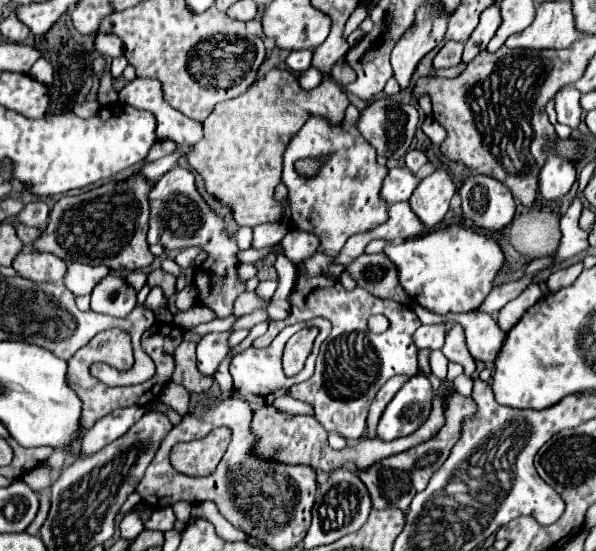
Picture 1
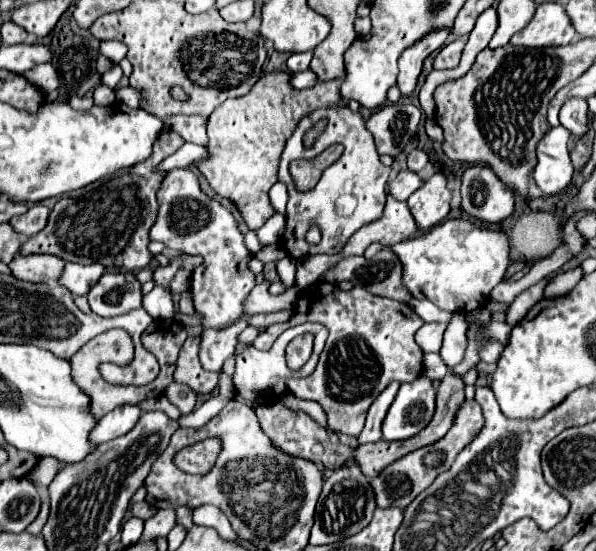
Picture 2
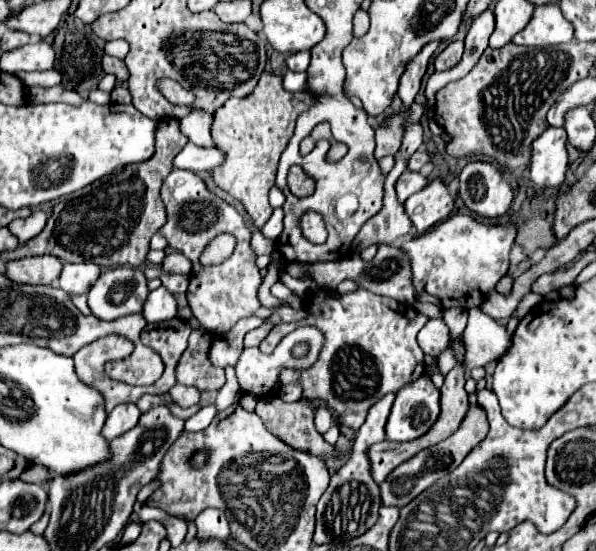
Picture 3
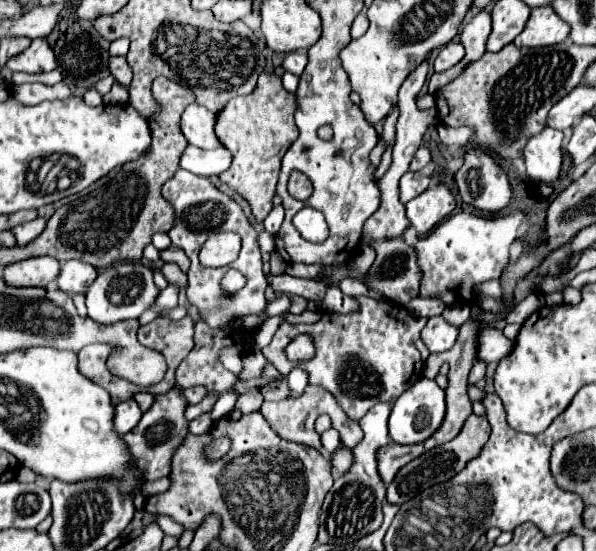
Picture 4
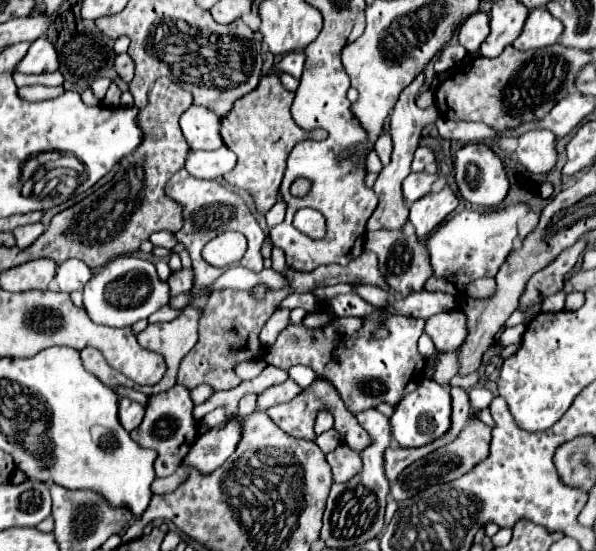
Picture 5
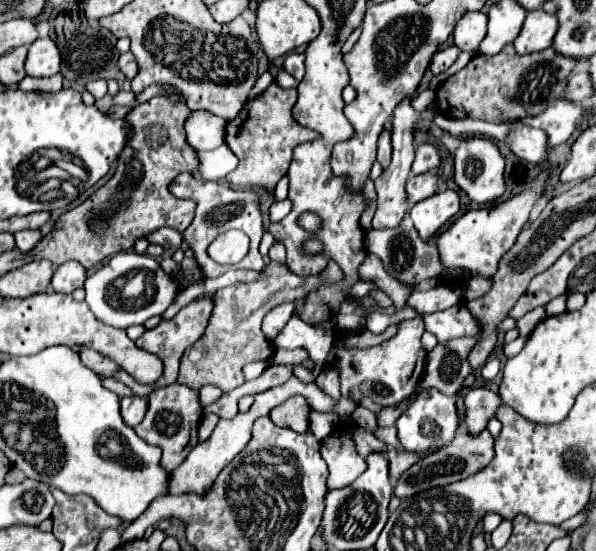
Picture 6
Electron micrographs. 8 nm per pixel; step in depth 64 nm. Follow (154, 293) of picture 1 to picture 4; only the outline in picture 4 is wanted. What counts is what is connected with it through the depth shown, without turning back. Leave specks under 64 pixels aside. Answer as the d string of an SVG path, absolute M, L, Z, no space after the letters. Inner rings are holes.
M167 286L160 292L160 296L158 296L158 302L156 302L156 306L152 308L152 310L148 310L144 316L140 316L140 326L144 326L144 324L148 324L148 322L152 322L152 320L156 320L156 318L160 318L160 314L164 312L164 310L170 310L170 308L174 308L176 304L178 304L178 292L180 292L180 288L178 286Z

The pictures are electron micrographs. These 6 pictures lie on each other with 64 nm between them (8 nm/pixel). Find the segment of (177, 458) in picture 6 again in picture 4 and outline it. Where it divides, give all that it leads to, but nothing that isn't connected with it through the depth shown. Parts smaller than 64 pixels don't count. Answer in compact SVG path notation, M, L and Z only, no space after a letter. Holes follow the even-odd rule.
M176 386L170 392L156 396L154 404L144 412L140 424L132 432L124 434L124 440L130 446L132 456L136 456L142 462L142 468L146 472L144 474L146 480L156 480L156 478L168 476L170 462L172 462L172 452L182 444L184 436L188 434L188 424L190 422L184 416L186 406L188 406L188 402L182 396L180 388Z

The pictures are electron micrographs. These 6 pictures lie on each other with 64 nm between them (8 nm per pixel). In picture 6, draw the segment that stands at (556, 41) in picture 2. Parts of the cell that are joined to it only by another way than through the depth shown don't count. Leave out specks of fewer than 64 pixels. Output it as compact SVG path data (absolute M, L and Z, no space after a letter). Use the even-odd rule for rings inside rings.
M544 10L528 12L524 26L522 26L522 32L514 40L516 52L530 54L530 52L540 52L544 48L550 48L556 30L558 30L556 16L552 16Z

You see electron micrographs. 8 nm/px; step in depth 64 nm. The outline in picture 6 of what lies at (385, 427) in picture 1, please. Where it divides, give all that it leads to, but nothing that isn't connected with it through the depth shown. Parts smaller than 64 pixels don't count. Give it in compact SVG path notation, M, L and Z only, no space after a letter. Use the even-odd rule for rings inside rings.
M424 390L422 394L418 394L408 404L408 410L396 420L398 440L406 452L440 450L456 438L460 426L462 426L462 420L456 408L456 396L446 396L446 394L440 394L438 390Z

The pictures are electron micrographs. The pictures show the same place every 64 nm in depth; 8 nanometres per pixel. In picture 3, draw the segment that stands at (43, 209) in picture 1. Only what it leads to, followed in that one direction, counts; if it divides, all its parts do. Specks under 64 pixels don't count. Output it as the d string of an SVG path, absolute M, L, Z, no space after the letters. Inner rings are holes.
M34 210L30 218L26 220L14 220L8 228L10 232L20 240L20 244L28 242L30 238L34 238L36 234L42 232L42 228L46 225L48 214L42 210Z

